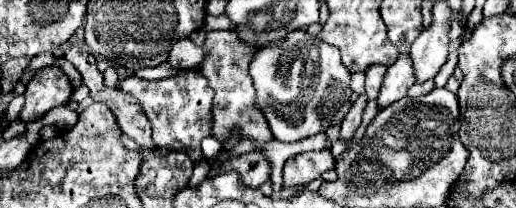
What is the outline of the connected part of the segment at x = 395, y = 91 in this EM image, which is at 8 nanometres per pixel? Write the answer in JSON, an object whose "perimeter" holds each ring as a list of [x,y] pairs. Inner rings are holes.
{"perimeter":[[[401,54],[393,66],[387,68],[385,82],[381,86],[381,94],[377,98],[379,108],[387,108],[395,100],[407,96],[407,88],[415,84],[415,70],[409,54]]]}

